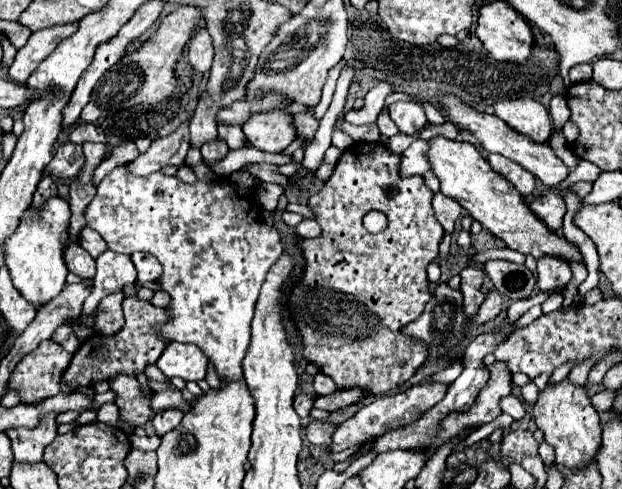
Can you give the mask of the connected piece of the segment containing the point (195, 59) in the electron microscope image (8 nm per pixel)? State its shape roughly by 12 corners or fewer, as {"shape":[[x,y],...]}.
{"shape":[[205,26],[189,42],[189,62],[207,72],[213,62],[213,40]]}

